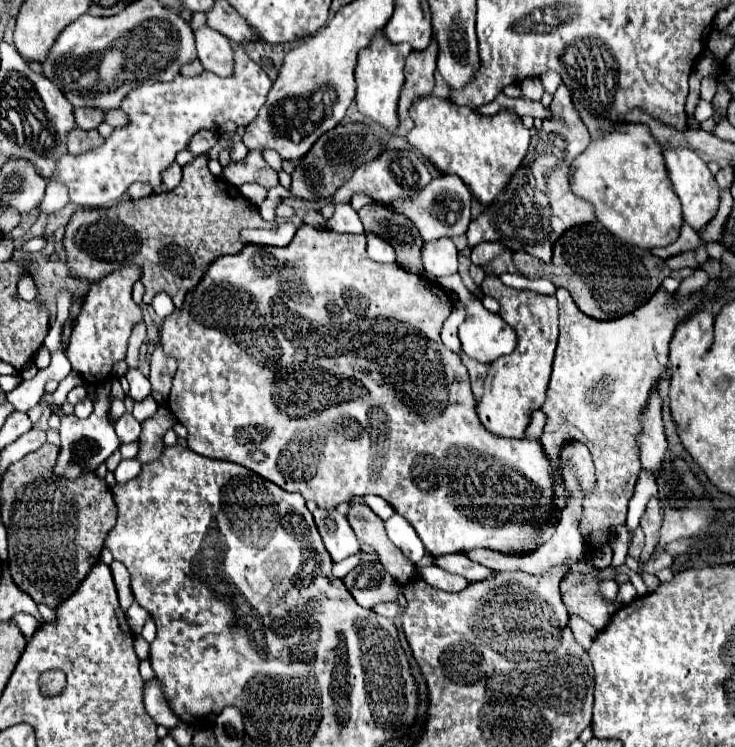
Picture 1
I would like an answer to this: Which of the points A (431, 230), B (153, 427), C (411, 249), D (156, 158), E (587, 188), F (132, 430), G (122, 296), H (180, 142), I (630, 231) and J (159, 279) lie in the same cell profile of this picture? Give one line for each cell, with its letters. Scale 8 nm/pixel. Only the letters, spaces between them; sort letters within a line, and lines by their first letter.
A
B
C
D H
E I
F
G
J

